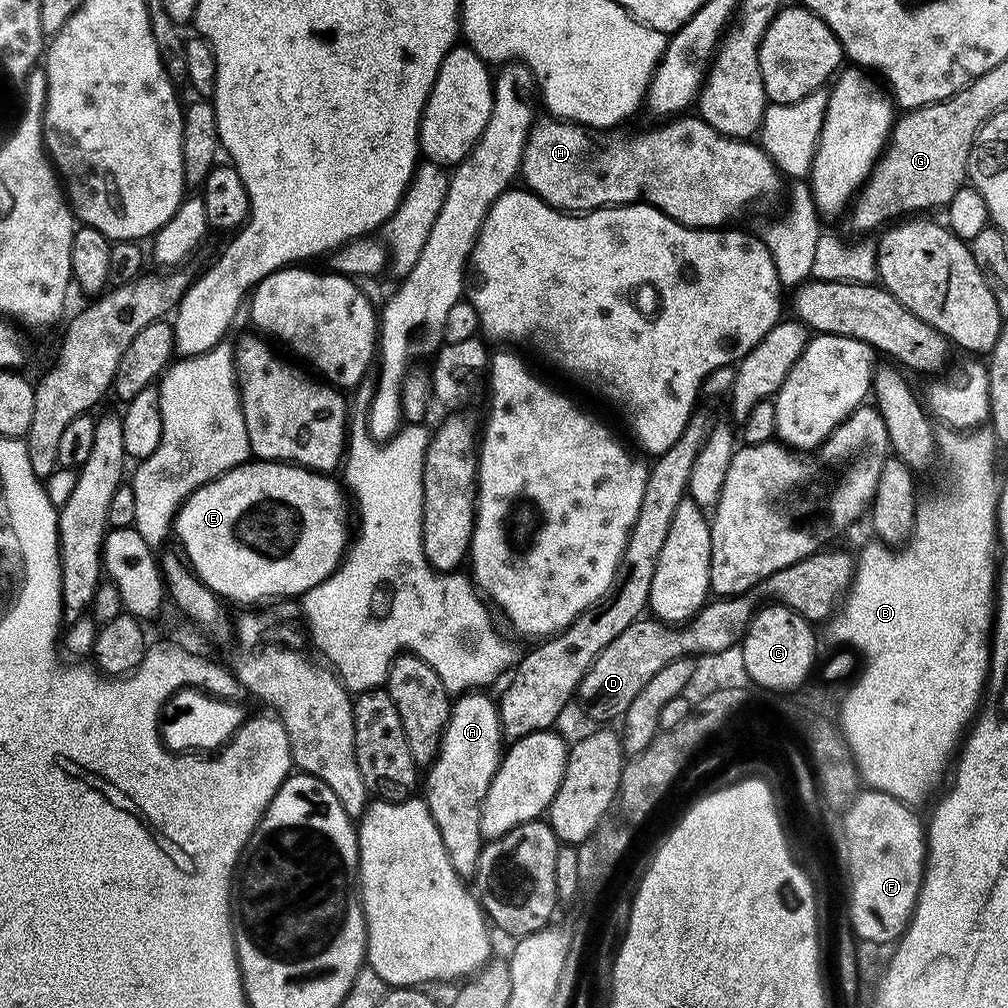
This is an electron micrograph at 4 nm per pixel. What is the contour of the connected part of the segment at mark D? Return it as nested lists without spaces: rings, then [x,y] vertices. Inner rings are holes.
[[[745,594],[709,599],[691,620],[677,628],[655,618],[635,620],[630,626],[626,626],[626,630],[622,630],[622,634],[618,634],[618,638],[614,638],[614,642],[610,642],[610,646],[606,646],[602,650],[602,654],[598,654],[598,658],[594,658],[590,670],[586,670],[586,674],[580,683],[578,689],[579,703],[587,709],[589,715],[596,722],[612,722],[608,720],[614,719],[615,716],[616,719],[623,717],[627,707],[634,701],[634,698],[637,698],[638,692],[646,686],[654,674],[658,673],[658,670],[666,666],[671,660],[676,660],[679,656],[718,652],[739,645],[748,632],[752,615],[756,613],[758,607],[758,601],[754,597],[755,595]]]

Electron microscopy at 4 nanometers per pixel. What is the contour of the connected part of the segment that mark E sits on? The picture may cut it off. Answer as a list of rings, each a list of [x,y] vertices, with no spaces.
[[[245,462],[236,468],[232,468],[209,484],[203,484],[202,487],[194,490],[184,499],[184,505],[180,507],[174,521],[174,536],[180,539],[180,544],[184,547],[183,559],[188,567],[196,573],[198,579],[224,602],[233,600],[236,604],[256,606],[259,605],[256,604],[259,600],[280,600],[283,596],[303,597],[304,593],[309,592],[314,586],[318,586],[331,572],[340,567],[340,561],[344,559],[350,547],[350,528],[348,532],[350,500],[342,487],[341,481],[332,479],[336,478],[322,472],[311,472],[309,468],[299,468],[298,465],[287,462]]]

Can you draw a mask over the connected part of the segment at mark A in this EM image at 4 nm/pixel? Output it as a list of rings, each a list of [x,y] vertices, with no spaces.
[[[469,690],[455,697],[448,713],[448,721],[441,734],[440,748],[436,758],[427,769],[428,785],[423,795],[434,822],[438,826],[438,834],[442,834],[442,846],[446,846],[446,854],[450,858],[450,866],[454,866],[461,878],[475,877],[478,870],[480,851],[484,849],[485,839],[480,835],[478,818],[482,814],[482,802],[486,798],[486,790],[490,790],[490,782],[498,770],[502,759],[502,745],[506,737],[500,726],[500,710],[495,699],[488,697],[484,690]]]

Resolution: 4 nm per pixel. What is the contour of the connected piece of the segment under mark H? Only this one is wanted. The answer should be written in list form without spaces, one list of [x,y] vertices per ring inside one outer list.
[[[696,114],[665,119],[657,123],[660,124],[657,128],[648,128],[633,136],[620,136],[604,145],[596,144],[592,137],[595,135],[583,124],[547,119],[537,119],[533,123],[520,170],[527,191],[562,212],[583,214],[593,212],[595,208],[612,208],[616,204],[652,204],[687,228],[720,230],[735,221],[732,219],[742,215],[744,208],[750,207],[755,200],[772,200],[780,192],[782,174],[759,143],[748,138],[724,136]]]

